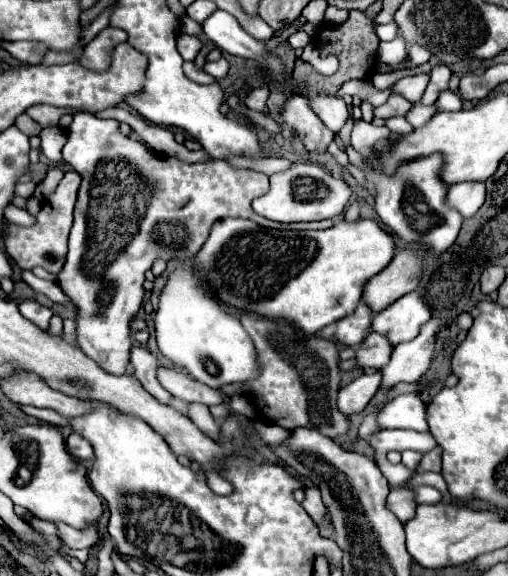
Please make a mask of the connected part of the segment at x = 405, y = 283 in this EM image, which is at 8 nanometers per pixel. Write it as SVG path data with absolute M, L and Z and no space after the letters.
M400 250L392 262L364 284L362 302L372 314L382 312L386 306L412 292L420 282L420 258L412 250Z

